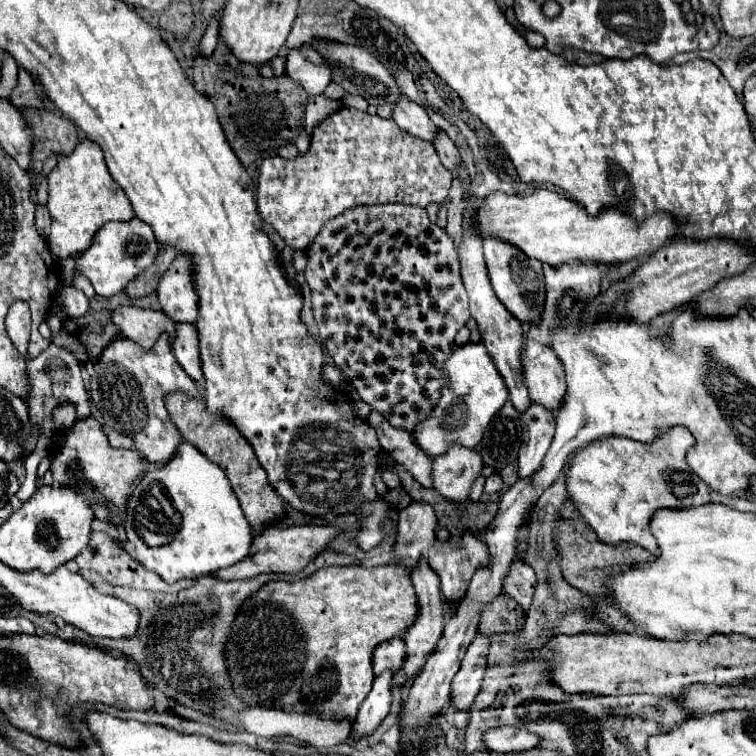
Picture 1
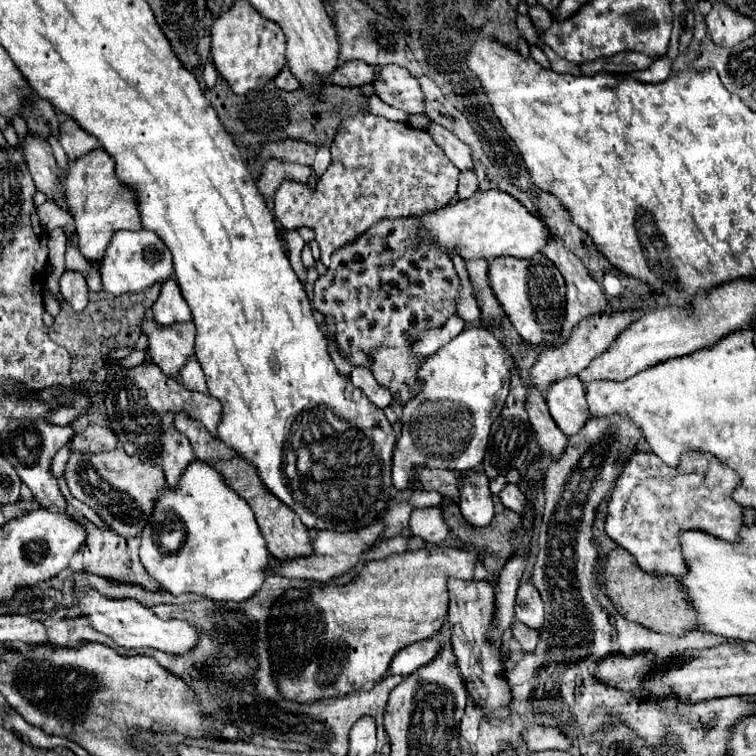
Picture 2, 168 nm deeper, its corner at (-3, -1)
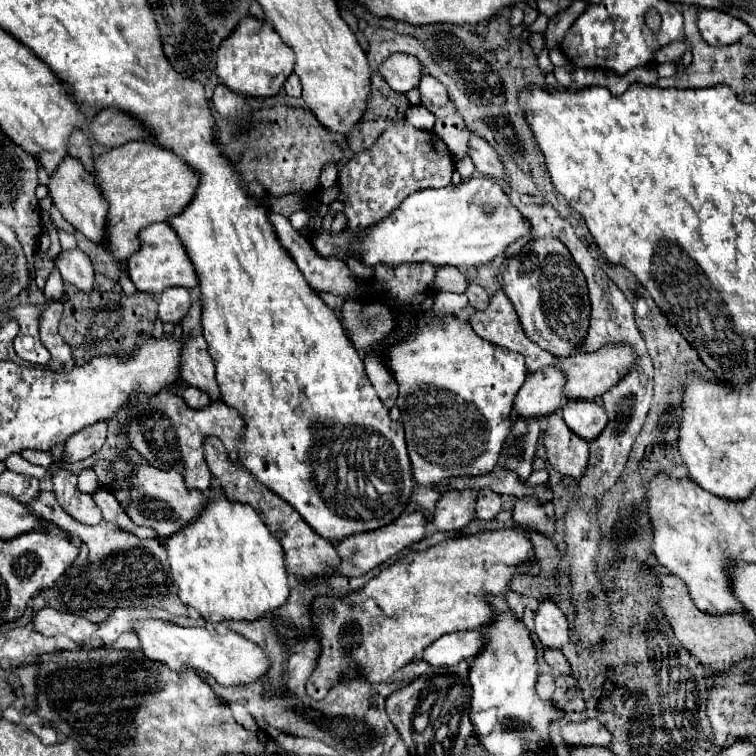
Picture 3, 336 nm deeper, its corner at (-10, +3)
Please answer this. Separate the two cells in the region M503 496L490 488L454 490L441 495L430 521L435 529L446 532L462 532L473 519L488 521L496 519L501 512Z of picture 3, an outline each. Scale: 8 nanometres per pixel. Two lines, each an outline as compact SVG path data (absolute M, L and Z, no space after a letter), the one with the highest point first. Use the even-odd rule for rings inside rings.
M449 489L441 495L430 521L435 529L446 532L462 532L475 519L475 509L479 489Z
M490 488L479 489L479 496L477 497L475 519L480 521L488 521L496 519L498 512L501 512L503 503L505 502L503 496L496 494Z

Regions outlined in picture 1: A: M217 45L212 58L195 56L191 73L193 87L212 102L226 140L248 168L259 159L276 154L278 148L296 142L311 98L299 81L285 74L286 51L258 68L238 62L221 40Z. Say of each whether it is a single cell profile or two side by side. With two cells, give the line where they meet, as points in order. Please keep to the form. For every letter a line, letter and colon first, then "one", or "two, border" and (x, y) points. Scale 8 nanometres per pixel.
A: two, border (260, 68), (259, 72), (266, 77), (276, 77), (285, 74)

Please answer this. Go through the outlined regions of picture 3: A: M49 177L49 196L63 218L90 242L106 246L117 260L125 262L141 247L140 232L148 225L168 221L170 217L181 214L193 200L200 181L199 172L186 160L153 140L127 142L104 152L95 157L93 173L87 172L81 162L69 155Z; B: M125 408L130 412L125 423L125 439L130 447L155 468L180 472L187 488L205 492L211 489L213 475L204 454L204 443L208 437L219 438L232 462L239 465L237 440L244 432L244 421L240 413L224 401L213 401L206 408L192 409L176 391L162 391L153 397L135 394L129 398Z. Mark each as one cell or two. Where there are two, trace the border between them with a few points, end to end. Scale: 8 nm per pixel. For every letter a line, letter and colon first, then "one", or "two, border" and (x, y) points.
A: two, border (93, 173), (94, 181), (108, 204), (108, 214), (105, 221), (106, 245)
B: one

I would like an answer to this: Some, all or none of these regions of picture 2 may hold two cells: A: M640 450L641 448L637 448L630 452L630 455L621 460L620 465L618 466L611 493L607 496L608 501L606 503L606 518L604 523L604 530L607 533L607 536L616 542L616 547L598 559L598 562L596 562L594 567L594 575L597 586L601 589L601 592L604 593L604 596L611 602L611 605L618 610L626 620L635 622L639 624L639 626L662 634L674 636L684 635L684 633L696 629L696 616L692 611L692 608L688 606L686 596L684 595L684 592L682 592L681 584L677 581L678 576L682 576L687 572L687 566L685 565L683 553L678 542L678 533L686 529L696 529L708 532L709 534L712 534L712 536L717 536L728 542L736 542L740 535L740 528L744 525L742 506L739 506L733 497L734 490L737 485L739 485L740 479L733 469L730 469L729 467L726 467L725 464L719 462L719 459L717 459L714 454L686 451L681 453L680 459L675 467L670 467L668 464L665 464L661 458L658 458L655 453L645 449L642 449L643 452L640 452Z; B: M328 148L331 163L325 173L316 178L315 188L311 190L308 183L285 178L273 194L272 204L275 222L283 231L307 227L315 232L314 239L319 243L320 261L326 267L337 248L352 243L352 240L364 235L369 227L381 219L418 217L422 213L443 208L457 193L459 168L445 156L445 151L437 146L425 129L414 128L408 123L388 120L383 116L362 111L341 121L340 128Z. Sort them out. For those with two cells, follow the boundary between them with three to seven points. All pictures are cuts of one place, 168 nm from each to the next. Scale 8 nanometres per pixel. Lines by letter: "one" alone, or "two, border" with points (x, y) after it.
A: two, border (616, 545), (618, 544), (628, 551), (643, 570), (668, 573), (676, 577)
B: one

